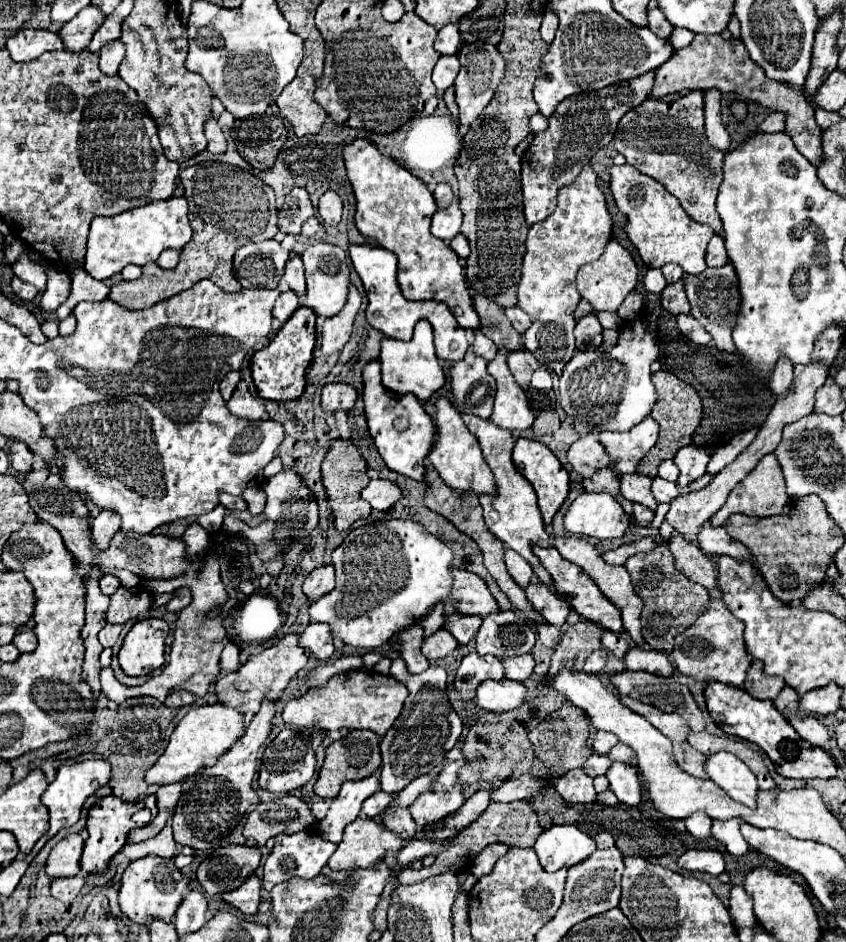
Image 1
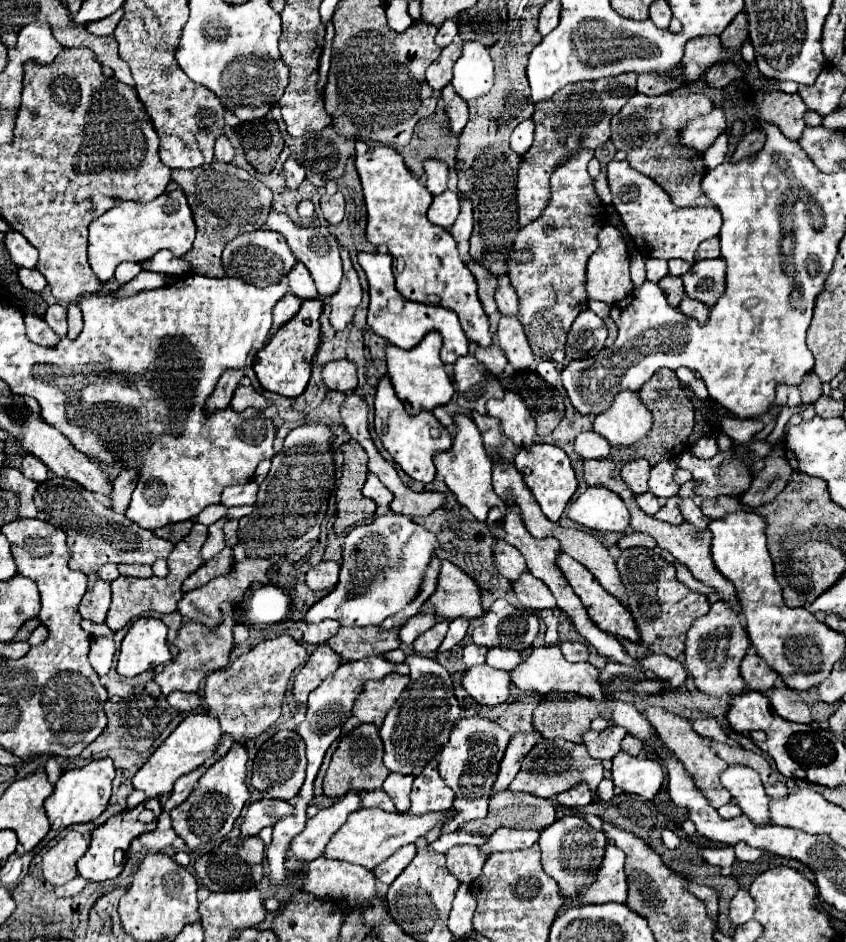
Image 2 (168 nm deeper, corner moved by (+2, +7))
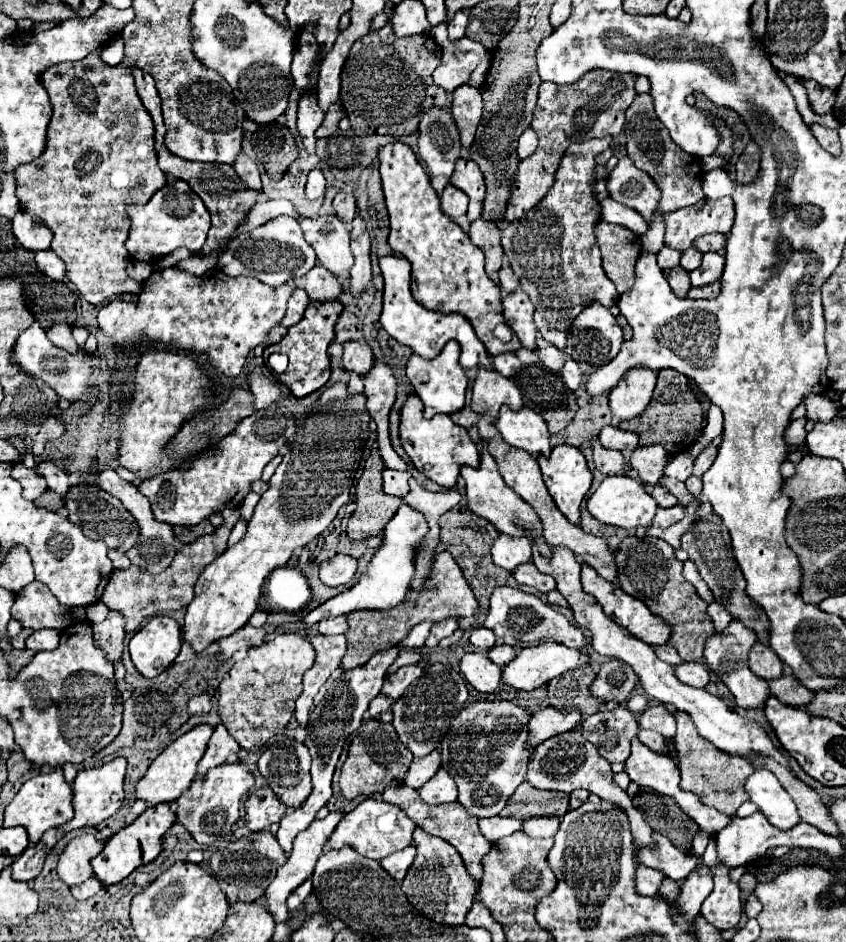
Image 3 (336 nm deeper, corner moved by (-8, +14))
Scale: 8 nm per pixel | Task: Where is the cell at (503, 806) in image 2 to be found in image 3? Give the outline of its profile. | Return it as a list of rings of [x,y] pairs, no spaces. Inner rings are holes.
[[[523,781],[509,797],[507,805],[499,813],[501,817],[531,819],[531,817],[563,817],[569,809],[569,795],[559,791],[541,791]]]

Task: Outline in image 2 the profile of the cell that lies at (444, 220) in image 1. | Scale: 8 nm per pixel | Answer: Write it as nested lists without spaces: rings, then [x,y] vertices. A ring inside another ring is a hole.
[[[445,190],[443,194],[435,196],[433,204],[427,212],[427,218],[435,226],[441,226],[447,230],[453,226],[457,216],[459,216],[459,196],[457,196],[457,192],[451,192],[451,190]]]

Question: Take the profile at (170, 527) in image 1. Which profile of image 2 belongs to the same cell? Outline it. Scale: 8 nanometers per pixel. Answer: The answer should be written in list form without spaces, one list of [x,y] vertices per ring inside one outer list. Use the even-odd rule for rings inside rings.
[[[187,520],[187,522],[177,522],[177,524],[171,524],[167,528],[157,528],[153,534],[157,538],[165,538],[165,540],[171,540],[173,544],[177,544],[179,540],[183,540],[193,528],[193,520]]]

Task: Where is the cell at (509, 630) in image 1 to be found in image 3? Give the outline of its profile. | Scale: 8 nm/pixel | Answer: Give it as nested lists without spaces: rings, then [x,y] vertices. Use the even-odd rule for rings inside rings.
[[[497,587],[491,595],[491,607],[487,613],[487,619],[483,623],[487,629],[491,629],[497,635],[499,643],[511,645],[515,649],[531,647],[541,641],[559,641],[569,647],[575,647],[583,651],[587,647],[587,639],[581,633],[579,627],[573,627],[557,609],[543,603],[539,597],[523,593],[513,587]]]

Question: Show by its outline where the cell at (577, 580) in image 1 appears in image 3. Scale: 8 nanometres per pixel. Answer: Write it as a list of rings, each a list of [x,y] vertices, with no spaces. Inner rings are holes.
[[[583,563],[581,567],[583,567],[581,569],[583,591],[589,593],[589,595],[593,595],[597,599],[597,603],[603,607],[603,611],[607,613],[607,617],[611,617],[617,625],[621,625],[623,629],[627,629],[633,637],[643,639],[649,645],[663,645],[663,643],[667,643],[669,633],[671,633],[669,627],[667,627],[667,623],[659,621],[659,617],[655,617],[653,613],[649,613],[649,609],[647,609],[647,605],[643,601],[639,601],[639,599],[623,593],[623,589],[619,585],[609,583],[603,577],[599,577],[599,573],[595,573],[595,569],[591,569],[591,565]]]

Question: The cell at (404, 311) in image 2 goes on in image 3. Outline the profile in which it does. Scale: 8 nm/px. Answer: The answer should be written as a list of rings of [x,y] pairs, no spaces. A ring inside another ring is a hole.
[[[387,255],[379,259],[379,267],[385,279],[385,289],[383,289],[383,311],[381,311],[381,325],[383,329],[397,339],[399,343],[411,347],[417,355],[431,359],[439,353],[439,349],[443,349],[443,345],[449,339],[455,339],[461,345],[461,367],[487,367],[491,369],[491,359],[487,357],[485,345],[477,339],[475,331],[471,329],[471,323],[467,321],[467,317],[463,317],[461,313],[439,313],[439,311],[431,311],[425,309],[421,303],[417,303],[409,291],[411,285],[411,265],[405,257],[399,255]]]

